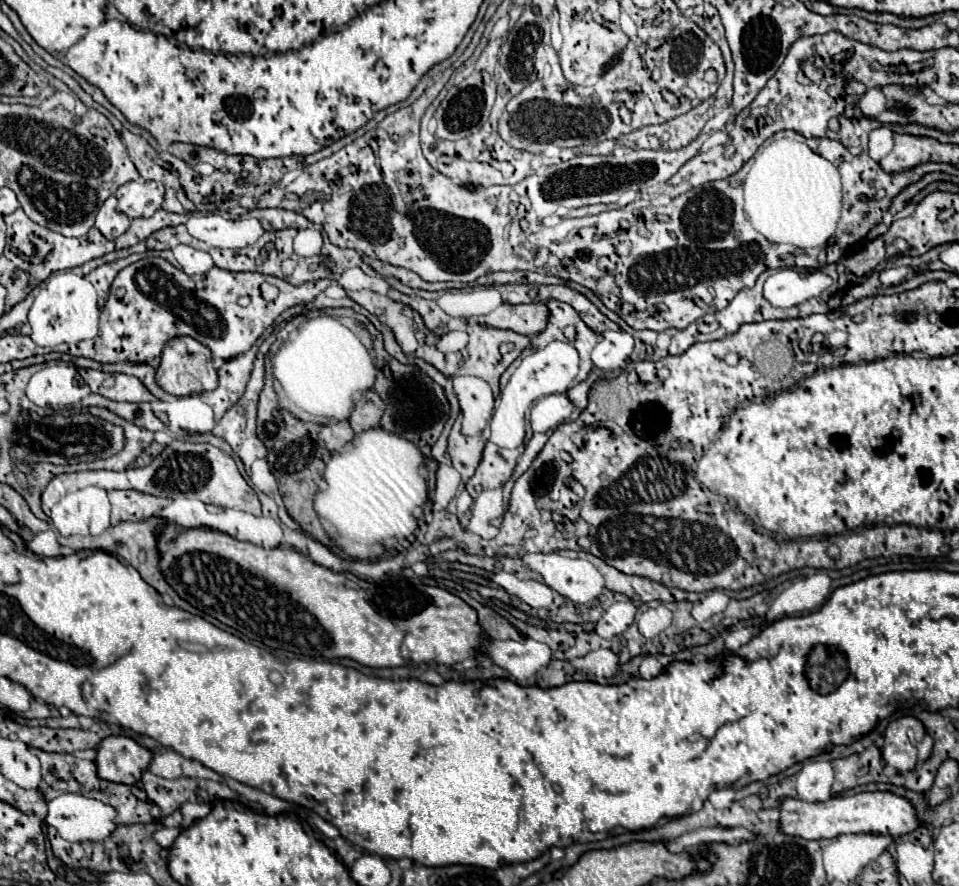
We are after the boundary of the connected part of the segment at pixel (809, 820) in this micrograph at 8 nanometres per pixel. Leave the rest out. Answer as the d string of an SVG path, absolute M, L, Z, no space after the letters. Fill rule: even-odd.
M892 791L856 793L850 797L838 795L820 803L786 799L780 807L780 821L782 821L782 831L786 835L798 835L804 839L834 839L842 833L882 833L890 837L900 837L924 825L918 819L912 801L902 795L894 795Z

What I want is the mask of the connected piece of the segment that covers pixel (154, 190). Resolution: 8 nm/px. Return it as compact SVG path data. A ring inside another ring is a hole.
M130 181L118 187L114 193L118 197L118 209L130 219L150 217L160 209L164 199L162 181Z

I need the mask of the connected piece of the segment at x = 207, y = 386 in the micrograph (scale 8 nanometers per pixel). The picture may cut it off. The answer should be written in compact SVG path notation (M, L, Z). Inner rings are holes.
M174 337L166 343L162 351L160 367L156 369L156 383L172 393L172 395L190 395L190 393L202 393L212 391L218 387L218 371L212 365L212 355L206 345L192 337Z

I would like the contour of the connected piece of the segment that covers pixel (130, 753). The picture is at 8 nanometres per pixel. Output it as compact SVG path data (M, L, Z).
M110 735L100 741L94 763L98 767L100 779L134 785L150 761L152 753L134 739L124 735Z

